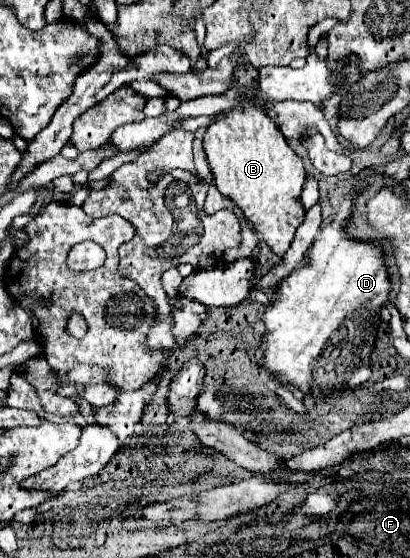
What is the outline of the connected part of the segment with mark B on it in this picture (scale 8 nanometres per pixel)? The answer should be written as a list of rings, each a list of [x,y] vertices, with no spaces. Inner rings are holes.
[[[243,98],[239,104],[213,116],[203,138],[205,154],[219,192],[229,196],[273,252],[283,256],[305,216],[299,202],[307,178],[303,160],[289,148],[277,122],[267,116],[263,102]]]

